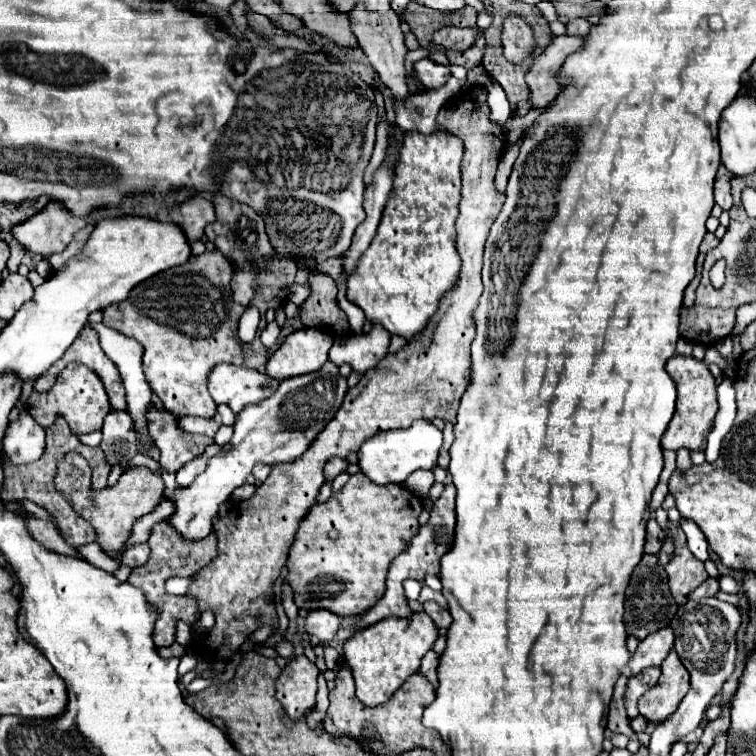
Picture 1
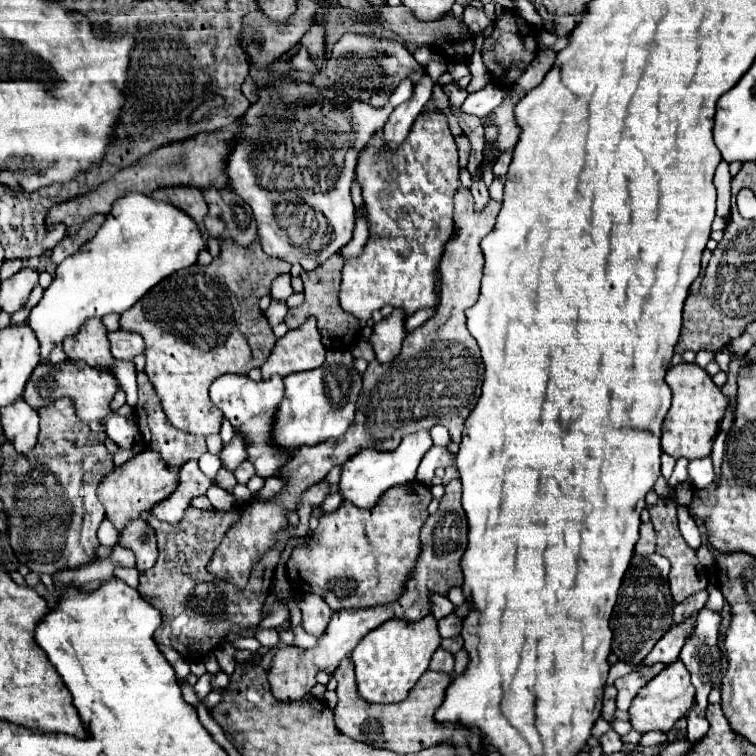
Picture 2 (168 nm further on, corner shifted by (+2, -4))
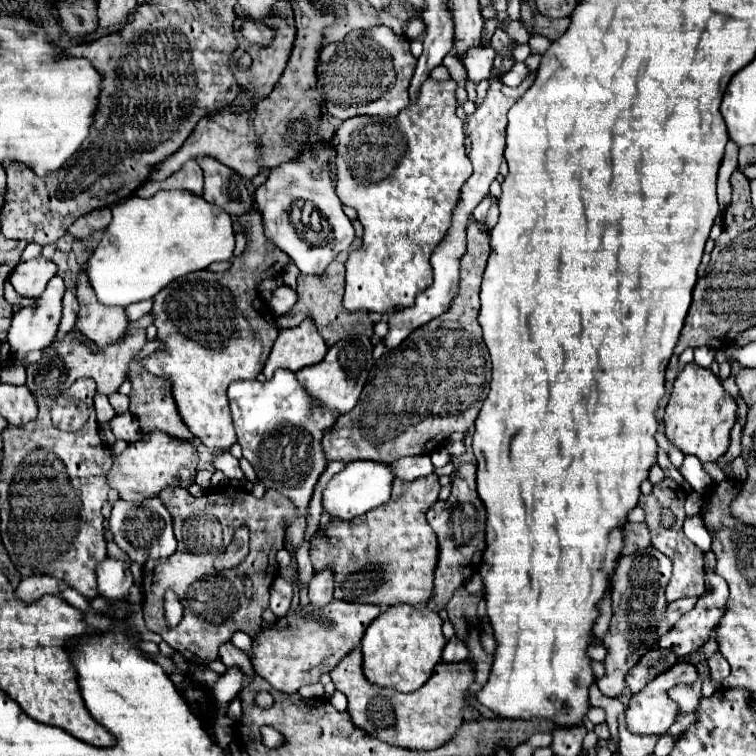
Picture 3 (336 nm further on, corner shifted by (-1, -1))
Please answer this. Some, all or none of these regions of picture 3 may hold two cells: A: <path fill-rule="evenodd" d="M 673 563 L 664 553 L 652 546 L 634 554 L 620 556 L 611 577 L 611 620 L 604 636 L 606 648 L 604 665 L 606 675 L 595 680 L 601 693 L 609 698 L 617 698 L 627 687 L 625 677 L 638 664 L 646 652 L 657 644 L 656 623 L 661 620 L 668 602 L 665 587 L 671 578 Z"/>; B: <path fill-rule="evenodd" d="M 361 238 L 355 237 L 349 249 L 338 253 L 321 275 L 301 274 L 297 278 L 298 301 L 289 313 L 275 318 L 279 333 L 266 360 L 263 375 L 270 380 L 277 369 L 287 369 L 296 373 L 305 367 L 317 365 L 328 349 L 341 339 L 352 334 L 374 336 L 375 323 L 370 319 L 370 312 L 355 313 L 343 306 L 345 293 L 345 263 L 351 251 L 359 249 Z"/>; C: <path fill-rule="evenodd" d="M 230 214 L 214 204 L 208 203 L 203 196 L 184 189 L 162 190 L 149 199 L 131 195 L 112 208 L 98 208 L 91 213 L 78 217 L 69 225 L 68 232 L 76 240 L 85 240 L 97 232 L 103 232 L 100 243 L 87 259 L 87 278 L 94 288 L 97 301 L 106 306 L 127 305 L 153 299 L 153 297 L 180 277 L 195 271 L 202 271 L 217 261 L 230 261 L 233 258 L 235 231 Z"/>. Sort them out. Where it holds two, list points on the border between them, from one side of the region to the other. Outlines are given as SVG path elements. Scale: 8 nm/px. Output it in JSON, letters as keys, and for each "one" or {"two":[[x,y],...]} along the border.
{"A":"one","B":{"two":[[279,330],[295,326],[308,317],[313,321],[317,332],[329,347]]},"C":{"two":[[111,208],[111,221],[103,231]]}}

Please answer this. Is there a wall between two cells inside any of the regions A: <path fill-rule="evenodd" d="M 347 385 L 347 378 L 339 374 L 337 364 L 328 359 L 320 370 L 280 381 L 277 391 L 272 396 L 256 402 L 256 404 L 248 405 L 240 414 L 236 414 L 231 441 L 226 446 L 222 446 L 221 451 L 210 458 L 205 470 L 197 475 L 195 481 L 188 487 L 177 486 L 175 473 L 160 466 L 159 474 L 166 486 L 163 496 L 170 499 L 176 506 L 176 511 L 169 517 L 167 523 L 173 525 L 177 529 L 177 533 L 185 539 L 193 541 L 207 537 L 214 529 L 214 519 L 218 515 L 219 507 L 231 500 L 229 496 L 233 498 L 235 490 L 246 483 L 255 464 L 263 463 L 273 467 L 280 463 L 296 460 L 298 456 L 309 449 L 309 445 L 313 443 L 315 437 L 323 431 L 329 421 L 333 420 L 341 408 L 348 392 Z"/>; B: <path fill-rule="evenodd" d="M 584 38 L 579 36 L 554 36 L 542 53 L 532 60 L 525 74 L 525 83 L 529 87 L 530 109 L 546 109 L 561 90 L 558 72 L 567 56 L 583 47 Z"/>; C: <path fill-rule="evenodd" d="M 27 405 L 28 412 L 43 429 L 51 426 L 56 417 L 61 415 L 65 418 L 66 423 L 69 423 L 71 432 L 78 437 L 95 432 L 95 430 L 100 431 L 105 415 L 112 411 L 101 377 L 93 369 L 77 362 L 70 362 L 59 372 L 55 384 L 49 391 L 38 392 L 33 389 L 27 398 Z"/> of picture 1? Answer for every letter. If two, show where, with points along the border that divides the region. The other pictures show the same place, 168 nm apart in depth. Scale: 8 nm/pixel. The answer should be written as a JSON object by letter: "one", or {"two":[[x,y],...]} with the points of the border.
{"A":"one","B":"one","C":"one"}

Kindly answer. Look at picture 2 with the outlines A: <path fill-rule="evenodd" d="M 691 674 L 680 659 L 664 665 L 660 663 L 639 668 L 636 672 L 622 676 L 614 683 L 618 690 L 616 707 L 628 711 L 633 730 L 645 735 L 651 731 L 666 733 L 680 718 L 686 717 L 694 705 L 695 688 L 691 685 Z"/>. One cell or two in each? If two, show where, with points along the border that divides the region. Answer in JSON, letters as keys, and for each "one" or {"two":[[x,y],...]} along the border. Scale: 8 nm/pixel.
{"A":{"two":[[665,665],[636,693],[630,701],[628,710]]}}

